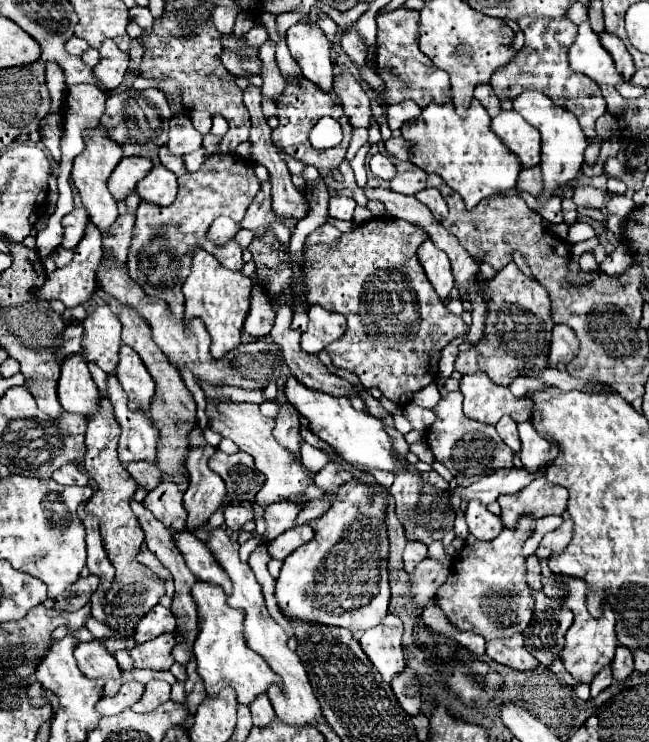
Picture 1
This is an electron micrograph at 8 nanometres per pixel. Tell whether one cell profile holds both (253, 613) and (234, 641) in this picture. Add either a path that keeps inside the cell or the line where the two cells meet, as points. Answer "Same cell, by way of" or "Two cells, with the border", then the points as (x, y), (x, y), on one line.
Two cells, with the border (227, 594), (227, 604), (244, 612), (243, 632), (248, 647), (262, 655), (272, 668), (272, 671), (280, 676), (281, 684), (271, 684), (267, 694)

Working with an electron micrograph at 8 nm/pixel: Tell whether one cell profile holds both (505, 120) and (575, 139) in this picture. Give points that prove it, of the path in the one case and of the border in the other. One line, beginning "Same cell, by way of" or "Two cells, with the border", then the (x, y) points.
Two cells, with the border (513, 110), (517, 111), (532, 127), (535, 127), (540, 132), (541, 161), (539, 164)

